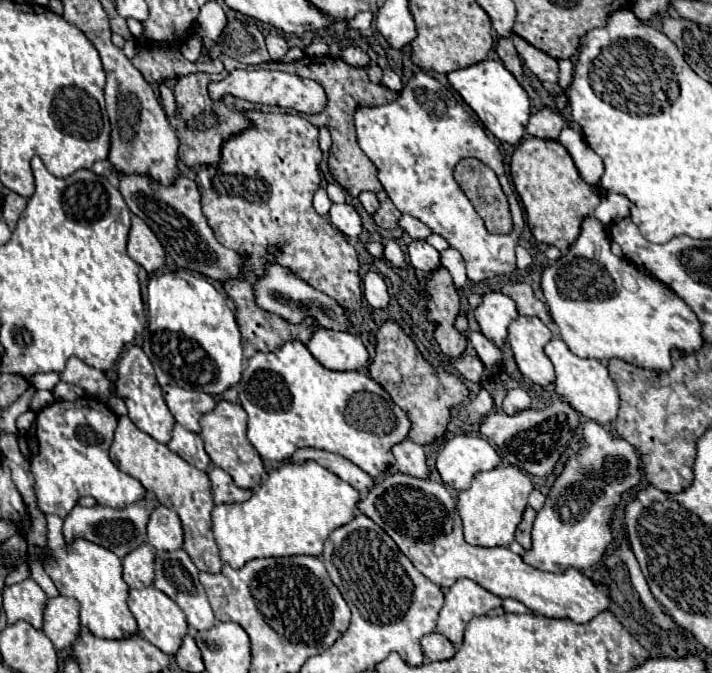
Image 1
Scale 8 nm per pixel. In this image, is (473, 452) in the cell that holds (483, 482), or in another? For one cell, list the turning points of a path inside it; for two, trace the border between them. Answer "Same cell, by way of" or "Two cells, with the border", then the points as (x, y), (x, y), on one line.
Two cells, with the border (459, 492), (470, 488), (474, 475), (484, 471), (491, 471), (503, 464)

